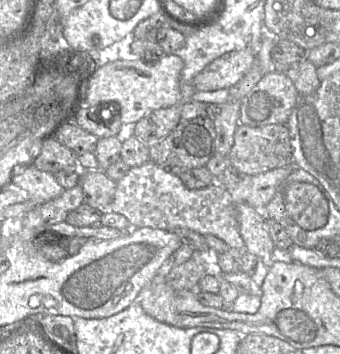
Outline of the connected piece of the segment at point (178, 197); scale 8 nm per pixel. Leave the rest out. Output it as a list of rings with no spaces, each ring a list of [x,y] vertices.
[[[150,160],[140,166],[131,167],[116,181],[109,210],[125,216],[131,228],[149,227],[168,231],[190,229],[202,235],[215,236],[232,249],[245,251],[245,242],[239,233],[236,204],[225,186],[215,181],[205,188],[189,189],[179,175]]]

